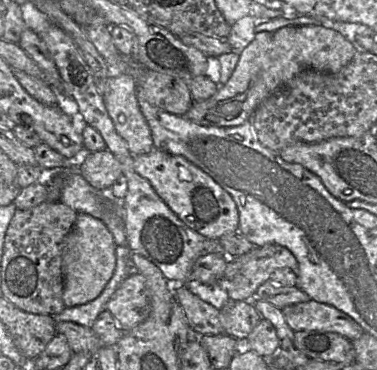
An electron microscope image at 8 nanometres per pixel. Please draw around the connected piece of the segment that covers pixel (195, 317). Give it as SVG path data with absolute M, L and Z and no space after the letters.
M187 286L177 288L175 297L185 312L189 326L197 335L224 333L220 311L193 294Z

